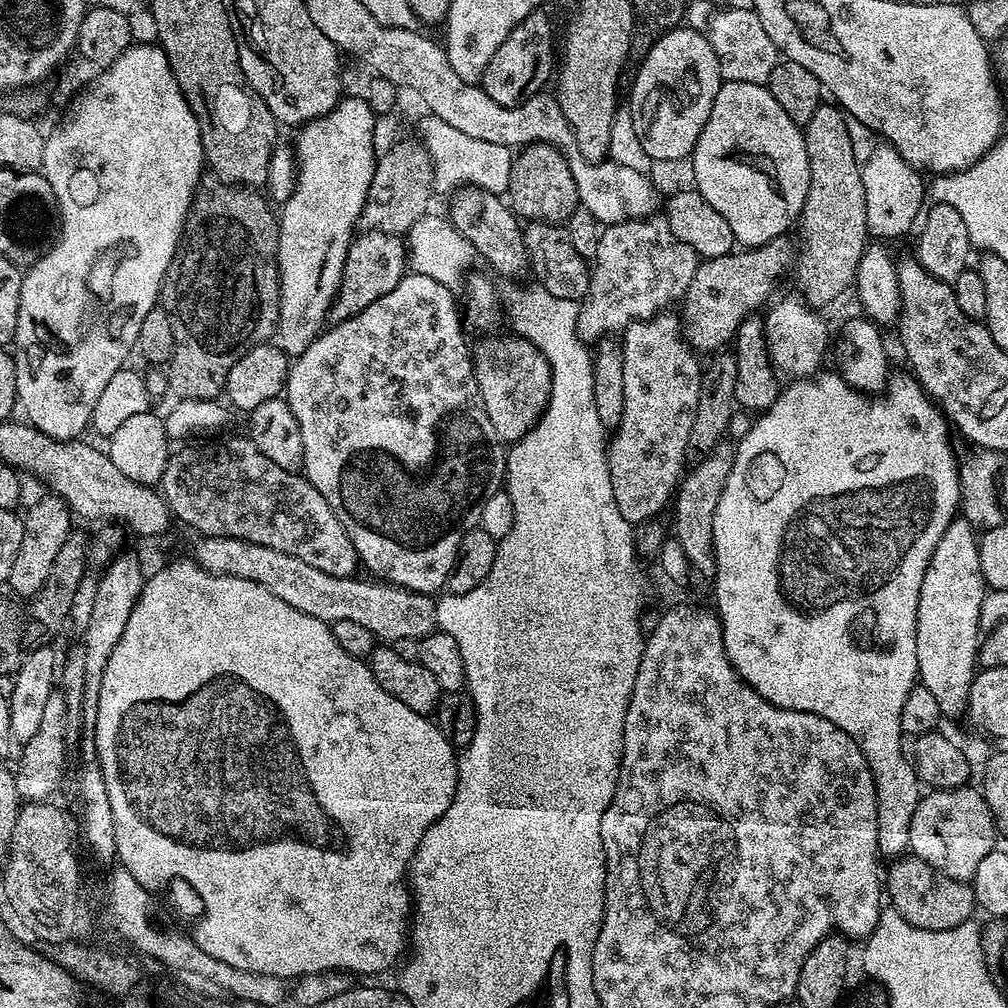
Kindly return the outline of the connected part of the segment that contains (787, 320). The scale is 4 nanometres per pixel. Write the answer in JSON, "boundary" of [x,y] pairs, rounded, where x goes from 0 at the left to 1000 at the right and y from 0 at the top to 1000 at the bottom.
{"boundary":[[[795,297],[792,298],[774,298],[770,303],[767,301],[761,307],[762,313],[757,314],[758,334],[764,355],[767,362],[777,372],[779,369],[782,375],[801,375],[807,372],[814,364],[813,361],[817,357],[817,348],[820,350],[823,345],[823,329],[821,333],[821,325],[813,313],[814,311],[802,305]]]}

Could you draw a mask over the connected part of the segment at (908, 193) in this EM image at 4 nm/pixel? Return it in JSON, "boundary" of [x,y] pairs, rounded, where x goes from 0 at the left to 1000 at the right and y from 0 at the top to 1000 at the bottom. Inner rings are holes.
{"boundary":[[[880,141],[870,142],[865,154],[854,164],[855,182],[859,193],[859,222],[861,233],[887,236],[897,231],[914,211],[919,198],[919,181],[907,165]]]}

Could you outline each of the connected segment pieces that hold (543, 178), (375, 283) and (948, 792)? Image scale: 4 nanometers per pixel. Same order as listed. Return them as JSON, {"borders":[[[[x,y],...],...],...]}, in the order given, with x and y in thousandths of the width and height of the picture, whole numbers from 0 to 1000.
{"borders":[[[[521,143],[509,154],[502,194],[513,215],[542,222],[559,223],[575,201],[569,173],[565,173],[562,157],[549,143]]],[[[380,228],[359,230],[350,237],[343,252],[343,264],[339,268],[337,287],[334,288],[333,298],[325,309],[326,318],[346,317],[359,308],[363,308],[367,300],[375,300],[377,294],[387,292],[387,288],[395,284],[406,265],[406,251],[403,249],[402,239],[396,233],[386,232]]],[[[964,780],[925,784],[914,789],[911,804],[903,812],[904,848],[918,853],[934,869],[953,875],[963,875],[974,851],[989,840],[988,833],[990,826],[982,800],[978,800],[975,785],[968,783],[967,786]]]]}

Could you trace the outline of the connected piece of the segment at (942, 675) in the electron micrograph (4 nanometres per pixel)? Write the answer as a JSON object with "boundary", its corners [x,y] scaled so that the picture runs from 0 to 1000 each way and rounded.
{"boundary":[[[955,514],[945,516],[938,530],[935,530],[931,542],[927,542],[927,550],[923,554],[919,573],[915,573],[909,614],[911,675],[919,681],[919,685],[923,685],[923,688],[927,688],[927,693],[933,701],[934,711],[937,712],[957,709],[964,673],[970,666],[970,636],[974,631],[972,606],[978,586],[974,562],[971,561],[971,544],[969,529],[965,527],[962,518]]]}

